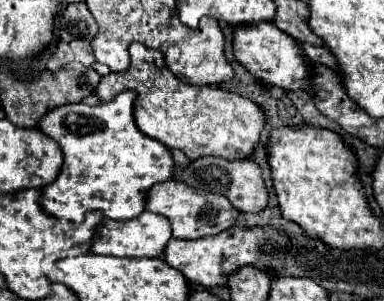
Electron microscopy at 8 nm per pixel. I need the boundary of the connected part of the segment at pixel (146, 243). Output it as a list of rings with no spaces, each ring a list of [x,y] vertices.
[[[146,211],[142,213],[142,217],[134,217],[130,221],[104,219],[94,239],[92,253],[114,255],[114,257],[162,257],[170,239],[172,239],[170,221],[166,221],[166,217],[162,215]]]

